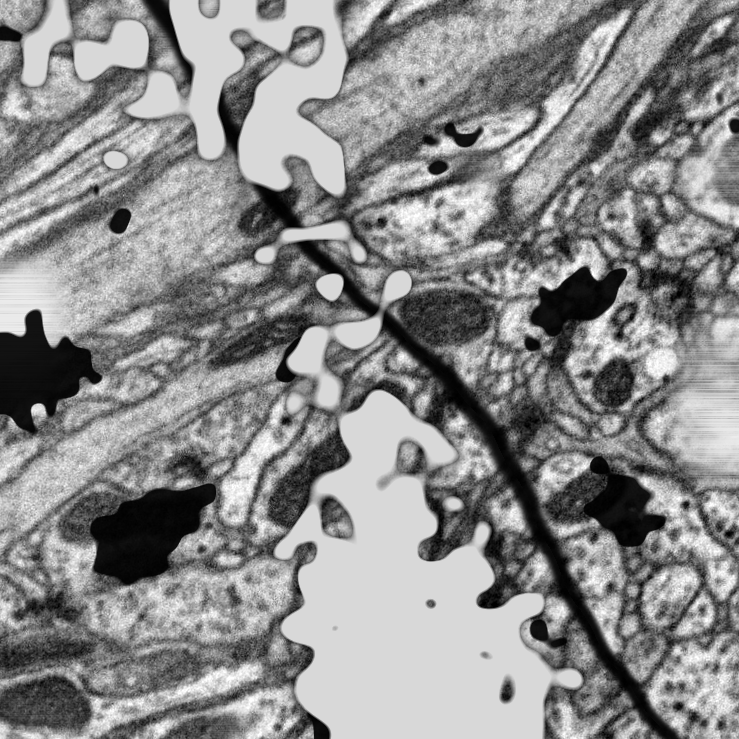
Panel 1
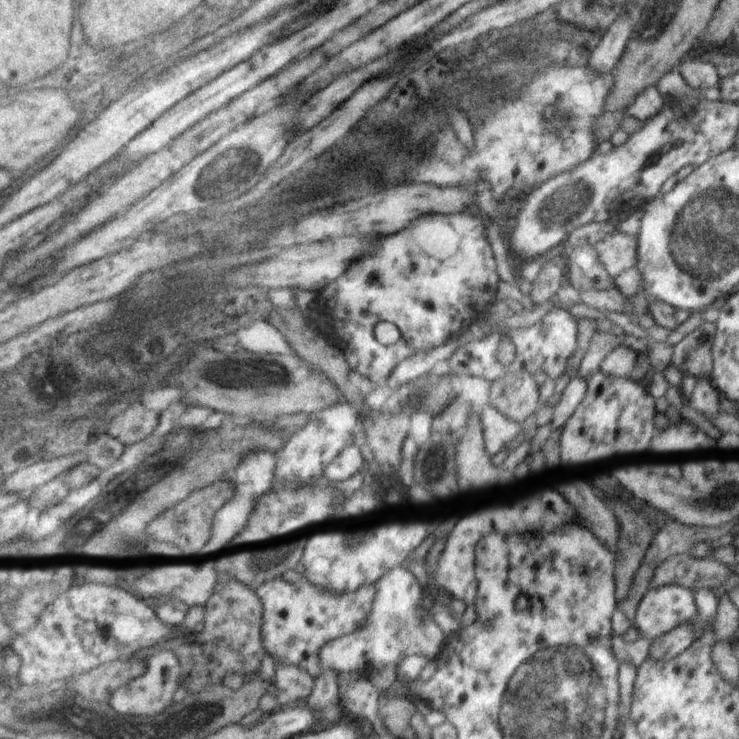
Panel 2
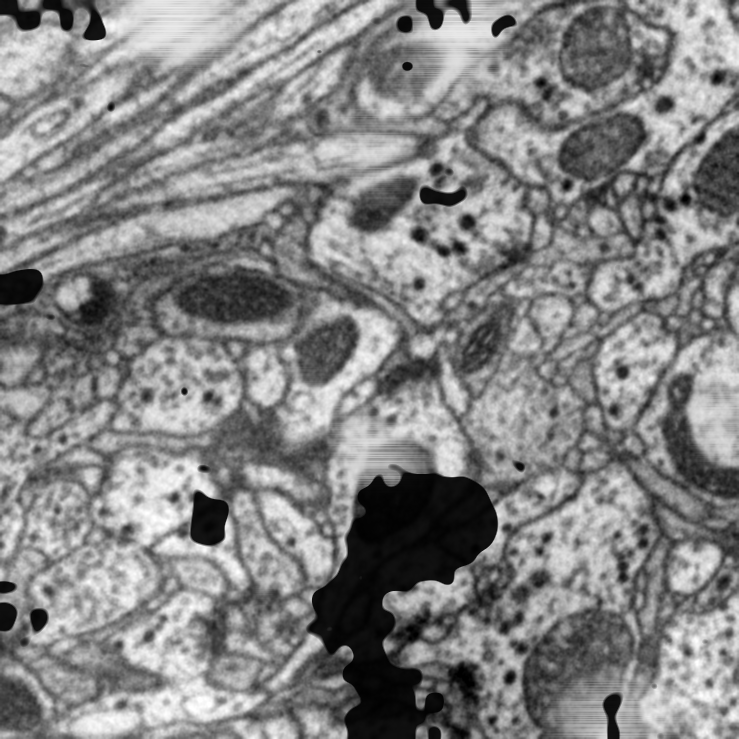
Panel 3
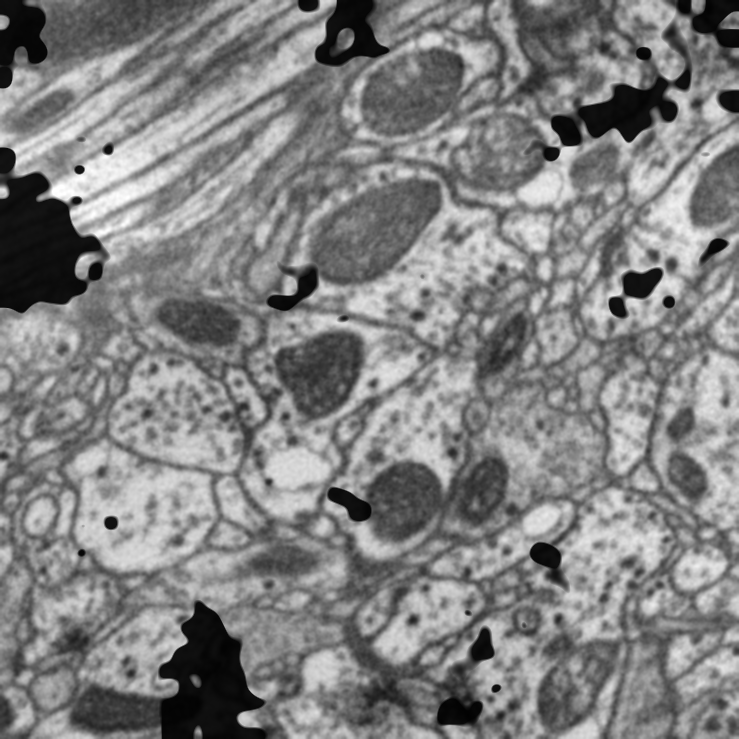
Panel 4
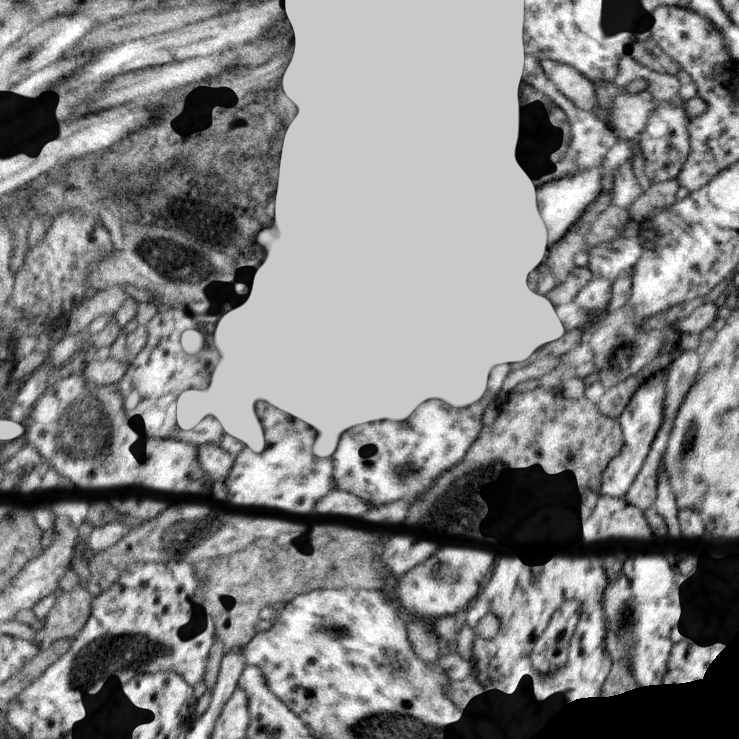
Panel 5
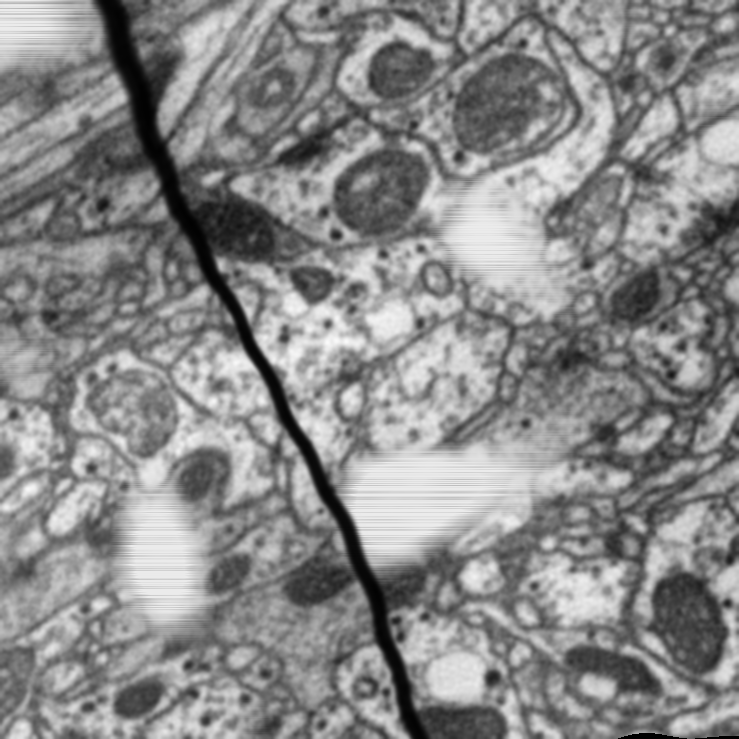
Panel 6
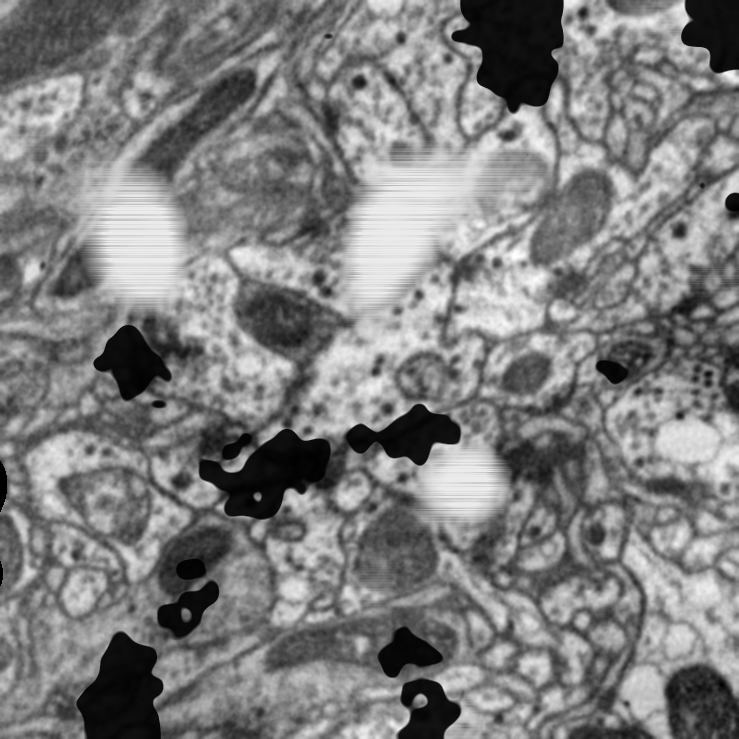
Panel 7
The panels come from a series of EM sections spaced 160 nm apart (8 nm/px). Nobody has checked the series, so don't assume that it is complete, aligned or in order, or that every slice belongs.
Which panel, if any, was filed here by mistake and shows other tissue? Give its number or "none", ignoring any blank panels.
none

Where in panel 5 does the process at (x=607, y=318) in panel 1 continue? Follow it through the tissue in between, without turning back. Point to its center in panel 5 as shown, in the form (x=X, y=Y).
(x=641, y=421)

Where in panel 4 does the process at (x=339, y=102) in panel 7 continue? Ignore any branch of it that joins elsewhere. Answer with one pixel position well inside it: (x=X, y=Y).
(x=414, y=90)

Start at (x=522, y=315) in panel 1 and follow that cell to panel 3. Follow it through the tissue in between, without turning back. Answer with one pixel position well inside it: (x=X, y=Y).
(x=552, y=314)

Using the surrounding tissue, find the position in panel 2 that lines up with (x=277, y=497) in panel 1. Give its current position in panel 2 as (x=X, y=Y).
(x=232, y=565)

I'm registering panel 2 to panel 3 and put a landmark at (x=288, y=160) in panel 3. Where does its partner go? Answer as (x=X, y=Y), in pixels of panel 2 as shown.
(x=252, y=228)

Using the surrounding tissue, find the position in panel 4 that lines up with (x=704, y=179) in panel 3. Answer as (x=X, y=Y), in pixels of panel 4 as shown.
(x=684, y=207)

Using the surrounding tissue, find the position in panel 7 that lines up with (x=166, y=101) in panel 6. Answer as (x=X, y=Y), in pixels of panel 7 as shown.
(x=185, y=168)

